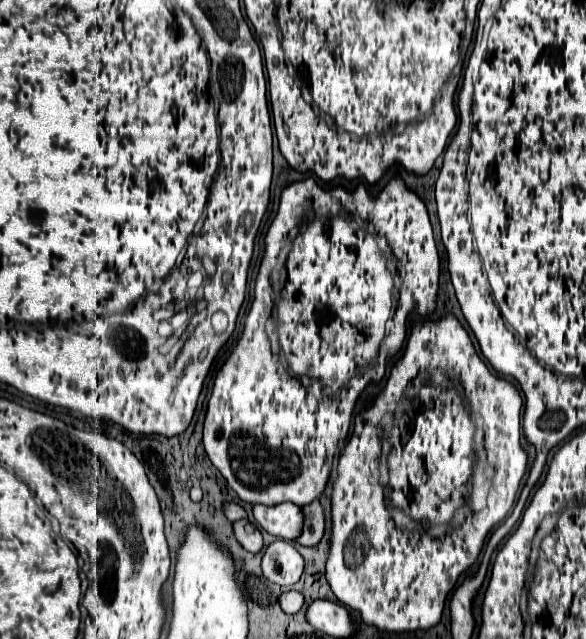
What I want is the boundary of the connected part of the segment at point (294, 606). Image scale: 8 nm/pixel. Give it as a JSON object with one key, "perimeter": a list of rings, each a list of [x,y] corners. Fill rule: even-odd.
{"perimeter":[[[288,591],[280,597],[280,605],[286,613],[298,613],[304,607],[304,595],[298,591]]]}

